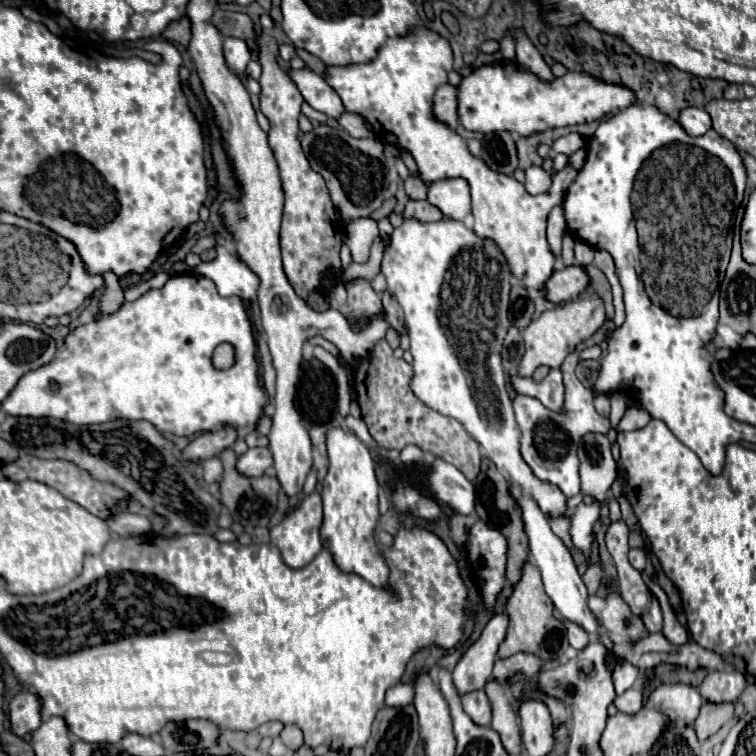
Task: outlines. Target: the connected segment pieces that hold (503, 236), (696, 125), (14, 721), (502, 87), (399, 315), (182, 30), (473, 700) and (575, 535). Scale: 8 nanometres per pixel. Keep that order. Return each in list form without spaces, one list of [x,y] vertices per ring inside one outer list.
[[[414,26],[404,36],[394,36],[380,46],[376,58],[370,62],[326,66],[326,82],[342,98],[346,112],[358,114],[370,122],[370,128],[380,142],[412,154],[418,166],[418,178],[424,184],[430,186],[448,178],[464,178],[470,184],[472,194],[474,232],[480,238],[492,238],[500,246],[512,274],[524,286],[542,290],[554,270],[554,256],[546,242],[546,218],[554,206],[562,204],[564,194],[578,172],[568,164],[552,176],[550,190],[530,196],[516,178],[494,172],[482,158],[472,156],[466,140],[432,112],[434,92],[448,82],[450,70],[450,42],[426,26]]]
[[[688,106],[688,108],[680,110],[678,122],[690,136],[702,136],[712,128],[708,112],[702,108],[696,108],[696,106]]]
[[[18,692],[10,700],[10,726],[16,736],[28,736],[36,726],[40,726],[40,702],[38,698],[32,698],[28,692]]]
[[[516,62],[480,66],[462,78],[458,86],[458,116],[466,130],[483,134],[510,130],[524,138],[550,128],[602,120],[614,110],[624,110],[634,102],[636,94],[624,84],[612,84],[588,72],[566,72],[546,82]]]
[[[388,290],[380,292],[380,298],[382,298],[382,308],[384,308],[384,318],[386,322],[398,330],[400,334],[406,332],[406,322],[404,322],[404,312],[400,310],[400,304],[396,302],[396,298],[392,298],[392,294]]]
[[[180,18],[180,20],[174,20],[168,24],[168,28],[162,32],[162,36],[170,42],[178,42],[178,44],[186,44],[188,38],[190,38],[190,22],[188,18]]]
[[[484,690],[464,694],[462,706],[464,706],[464,712],[472,718],[474,724],[478,724],[478,726],[488,726],[490,724],[492,714],[490,714],[490,706],[488,706],[488,698],[486,698]]]
[[[594,502],[590,506],[580,504],[576,508],[576,514],[572,516],[572,526],[570,526],[570,536],[576,548],[580,548],[586,556],[590,554],[590,544],[592,544],[592,526],[600,518],[600,504]]]

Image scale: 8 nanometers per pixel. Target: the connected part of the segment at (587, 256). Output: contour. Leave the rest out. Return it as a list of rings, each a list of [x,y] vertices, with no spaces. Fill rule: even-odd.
[[[576,240],[576,244],[580,244],[580,248],[574,248],[574,252],[576,252],[576,264],[592,264],[594,262],[594,248],[588,246],[582,240]]]

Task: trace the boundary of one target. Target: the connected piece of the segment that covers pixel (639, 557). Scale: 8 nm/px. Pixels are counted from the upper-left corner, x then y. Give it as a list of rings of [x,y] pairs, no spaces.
[[[632,548],[630,550],[630,554],[628,554],[628,558],[630,558],[630,564],[638,570],[638,572],[642,572],[644,570],[644,566],[646,566],[646,552],[642,550],[642,548]]]

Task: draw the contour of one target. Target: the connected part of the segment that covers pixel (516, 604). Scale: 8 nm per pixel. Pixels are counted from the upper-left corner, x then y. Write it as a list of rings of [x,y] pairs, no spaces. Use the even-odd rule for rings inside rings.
[[[524,562],[522,578],[514,586],[512,596],[506,602],[506,614],[508,614],[510,622],[508,622],[506,638],[504,638],[504,642],[500,644],[500,650],[498,650],[500,658],[506,658],[506,656],[516,654],[520,650],[538,654],[544,660],[556,660],[560,656],[560,646],[564,642],[566,630],[564,630],[564,624],[554,618],[552,600],[544,592],[540,572],[538,572],[538,568],[532,562]]]

